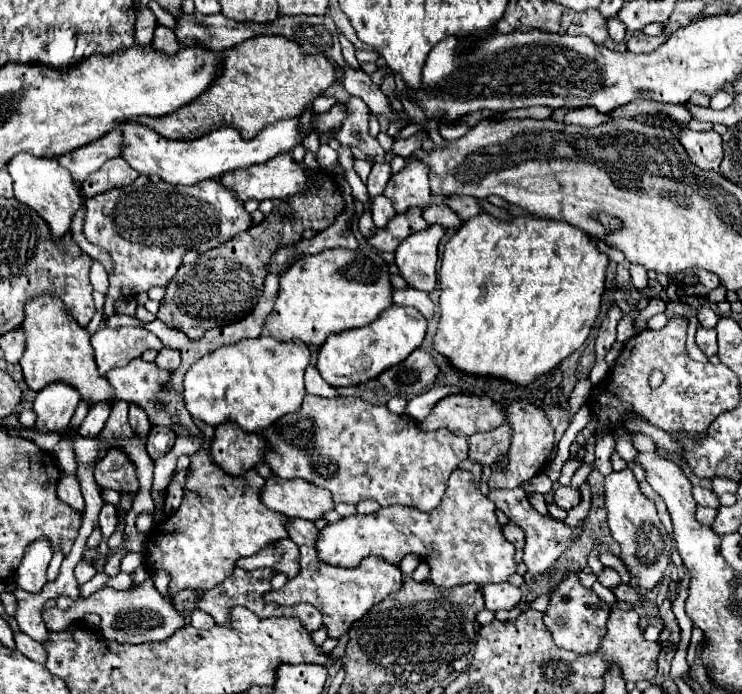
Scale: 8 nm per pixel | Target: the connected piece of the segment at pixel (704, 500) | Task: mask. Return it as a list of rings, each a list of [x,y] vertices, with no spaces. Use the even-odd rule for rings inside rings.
[[[695,486],[693,488],[693,496],[695,496],[695,502],[699,506],[711,506],[711,508],[719,508],[719,498],[713,490],[707,490],[707,488],[701,488],[701,486]]]

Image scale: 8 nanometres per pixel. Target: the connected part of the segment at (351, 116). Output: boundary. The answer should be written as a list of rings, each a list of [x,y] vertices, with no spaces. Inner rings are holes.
[[[349,96],[347,104],[345,104],[345,114],[347,116],[345,116],[343,128],[333,138],[337,138],[343,146],[355,144],[365,154],[373,156],[377,163],[385,162],[386,152],[381,148],[381,144],[377,142],[377,138],[373,138],[369,134],[367,120],[369,120],[371,112],[369,112],[369,108],[365,108],[365,102],[357,100],[355,96]]]

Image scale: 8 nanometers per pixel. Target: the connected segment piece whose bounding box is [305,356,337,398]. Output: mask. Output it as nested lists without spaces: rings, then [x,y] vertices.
[[[313,356],[313,358],[311,358],[311,364],[309,364],[307,372],[305,372],[305,388],[307,388],[307,392],[309,392],[309,394],[315,394],[315,396],[323,396],[323,398],[335,398],[335,396],[337,396],[337,390],[335,390],[333,386],[329,386],[329,384],[321,378],[321,374],[317,372],[315,362],[317,362],[317,358]]]

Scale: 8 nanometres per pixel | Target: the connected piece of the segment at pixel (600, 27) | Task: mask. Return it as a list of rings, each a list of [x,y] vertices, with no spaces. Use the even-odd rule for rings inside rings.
[[[565,8],[561,16],[561,34],[569,34],[569,36],[585,34],[597,44],[603,44],[609,38],[607,20],[599,14],[599,10],[573,12],[571,8]]]

